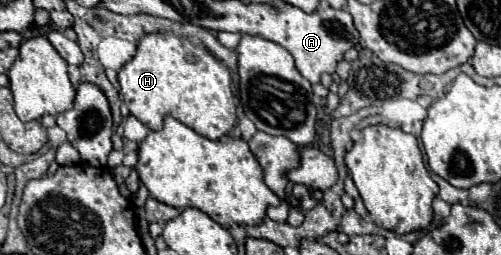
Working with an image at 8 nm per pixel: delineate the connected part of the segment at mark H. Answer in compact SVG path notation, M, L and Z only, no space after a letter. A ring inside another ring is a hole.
M170 32L146 34L138 42L136 56L118 70L118 80L120 80L120 94L128 112L134 118L138 118L142 124L146 124L150 130L160 130L164 116L172 116L180 120L182 124L186 124L188 128L192 128L194 132L210 140L220 140L222 136L234 130L236 106L234 106L234 96L232 96L230 72L204 46L194 46L190 42L184 42L182 38ZM190 56L194 56L196 62L190 62L188 60Z

